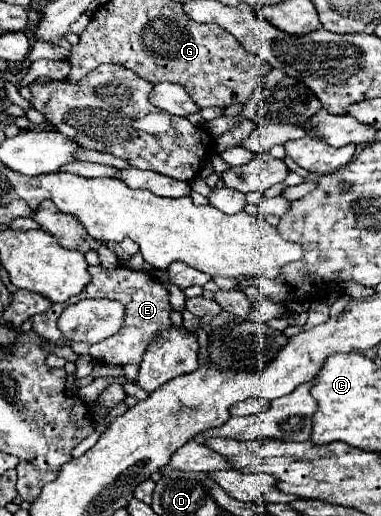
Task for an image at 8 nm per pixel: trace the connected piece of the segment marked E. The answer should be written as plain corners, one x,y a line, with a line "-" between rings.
101,265
89,267
87,269
91,275
91,283
83,289
83,293
79,295
83,297
109,297
109,299
117,299
127,307
127,317
125,323
121,327
121,331
117,335
113,335
111,339
105,339
101,343
89,345
89,343
73,343
71,349
77,355
89,355
99,363
115,363
115,365
129,365
129,363
141,363
141,355
145,353
147,345
155,339
155,335
163,329
171,327
171,319
169,313
171,303
169,303
169,293
165,291
165,287
149,273
145,271
133,271
125,265
117,265
115,269
103,269

